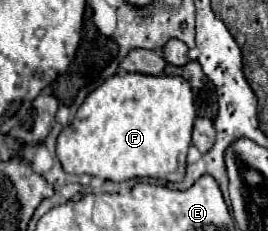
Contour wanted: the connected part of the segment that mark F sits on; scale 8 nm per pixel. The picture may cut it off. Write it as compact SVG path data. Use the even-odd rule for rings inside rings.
M114 74L84 98L72 124L58 136L56 156L68 174L90 174L114 182L144 176L180 182L194 118L192 90L184 78Z

